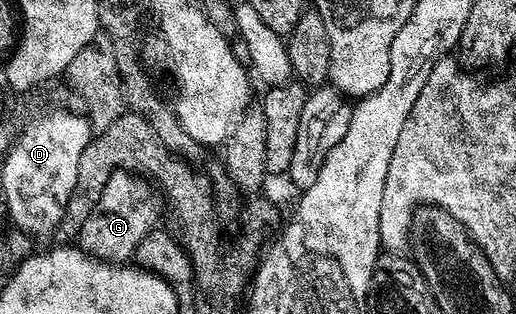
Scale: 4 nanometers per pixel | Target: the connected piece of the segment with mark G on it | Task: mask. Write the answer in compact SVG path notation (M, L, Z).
M116 171L107 181L95 209L83 221L83 229L75 237L76 246L102 263L124 264L137 254L139 241L152 234L161 219L163 199L148 178L132 171Z

